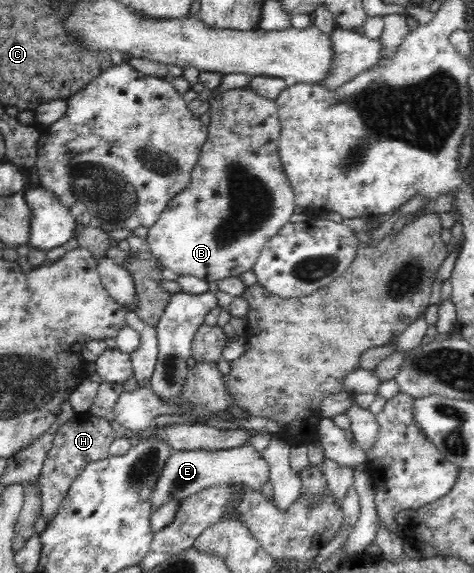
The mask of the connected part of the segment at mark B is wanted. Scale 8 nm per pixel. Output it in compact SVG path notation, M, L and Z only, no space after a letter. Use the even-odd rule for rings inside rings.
M231 90L213 95L215 98L211 98L209 110L213 116L209 126L209 142L200 152L187 188L168 202L159 220L149 228L145 246L159 265L171 268L178 275L195 276L210 285L219 279L238 278L251 269L262 246L284 224L291 222L291 216L299 210L280 161L282 128L276 102L250 90Z

